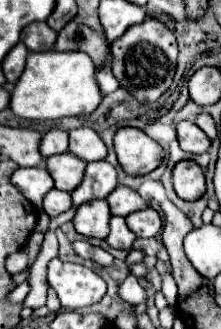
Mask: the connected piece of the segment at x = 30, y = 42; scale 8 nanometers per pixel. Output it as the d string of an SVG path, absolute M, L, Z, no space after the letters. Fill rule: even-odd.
M30 23L22 31L22 43L28 51L50 51L56 43L58 33L52 31L46 23Z

